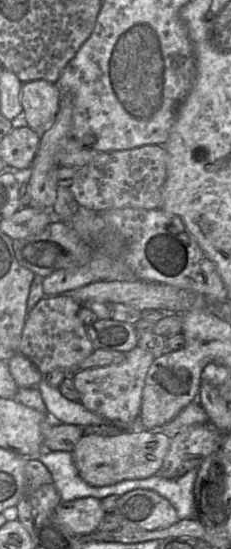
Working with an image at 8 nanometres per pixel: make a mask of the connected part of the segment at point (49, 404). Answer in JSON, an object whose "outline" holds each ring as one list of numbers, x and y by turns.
{"outline":[[45,376,38,385,38,389,52,422,78,425,83,428,113,424,110,420,87,410,80,402,65,398,59,388,52,387,47,383]]}

